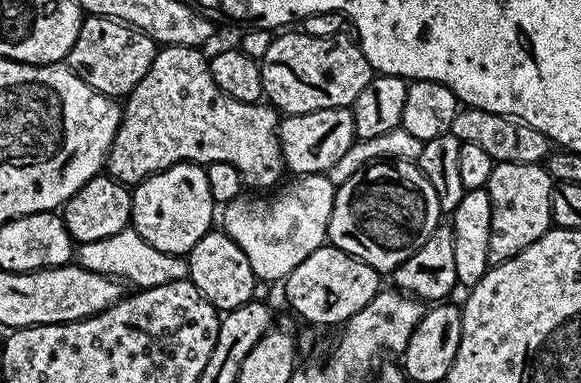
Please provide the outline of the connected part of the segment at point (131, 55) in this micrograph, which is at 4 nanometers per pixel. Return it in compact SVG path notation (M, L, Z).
M84 16L81 31L73 39L73 47L65 58L65 64L81 80L89 83L99 93L116 99L126 98L128 93L145 79L157 52L157 42L139 29L133 29L111 17Z

